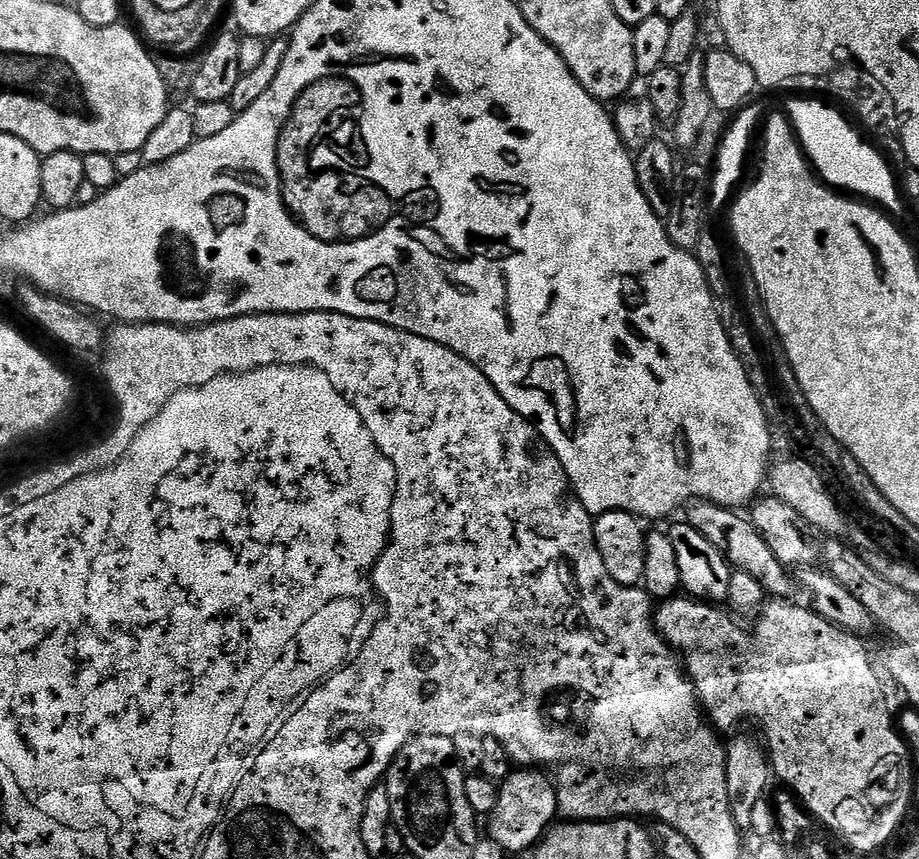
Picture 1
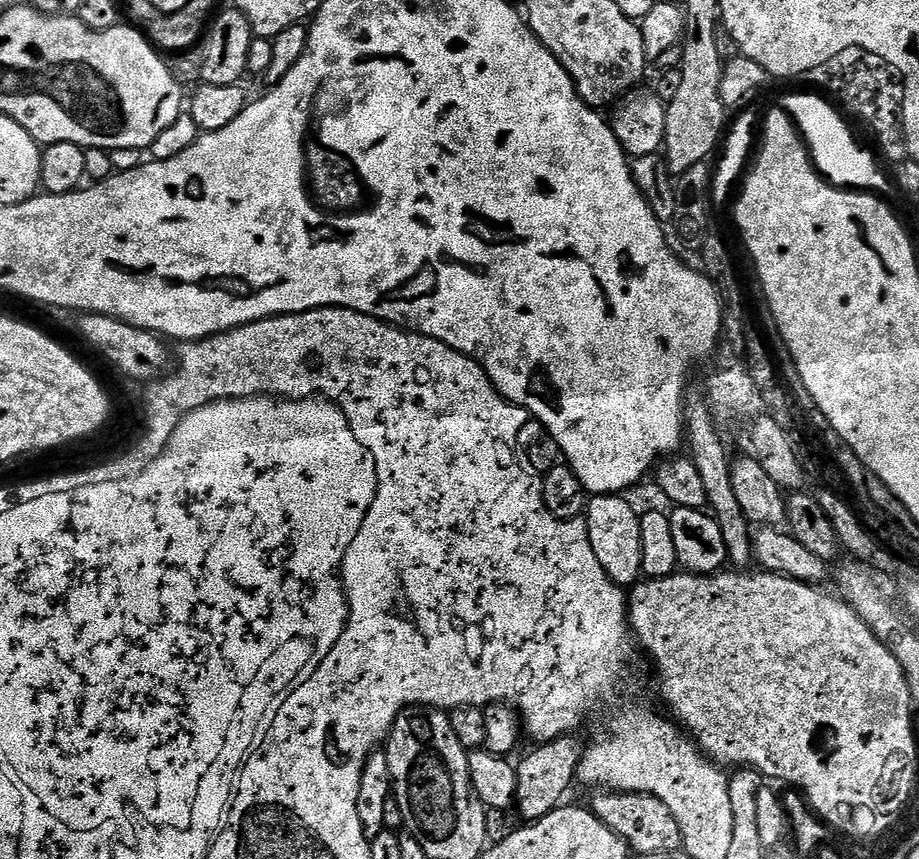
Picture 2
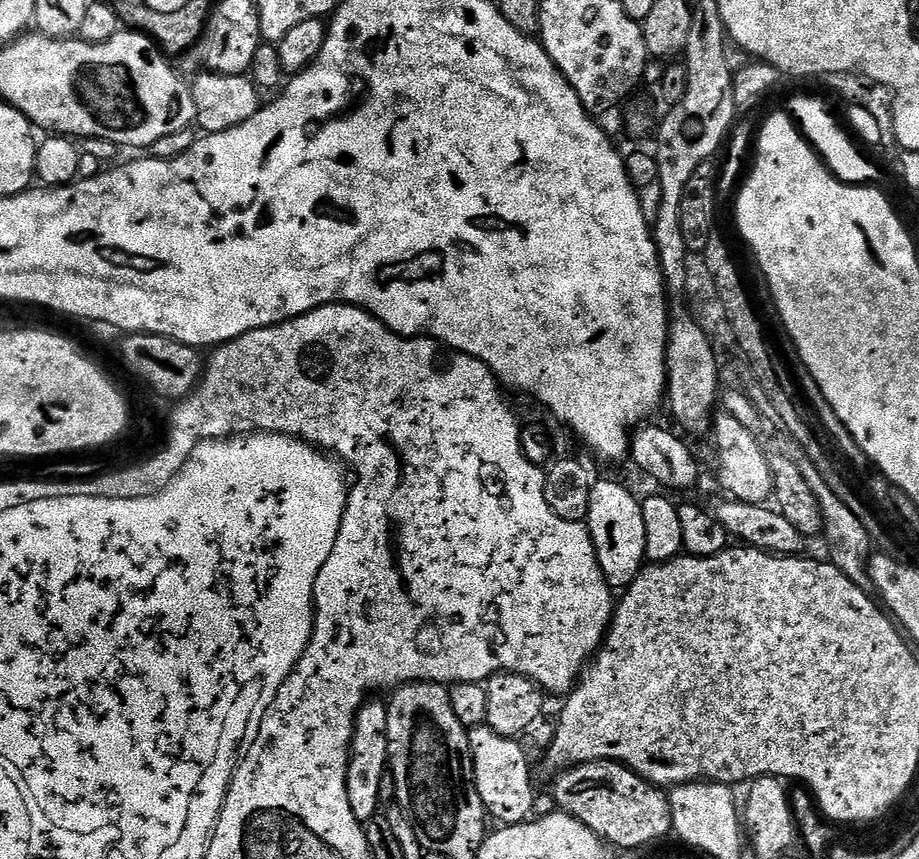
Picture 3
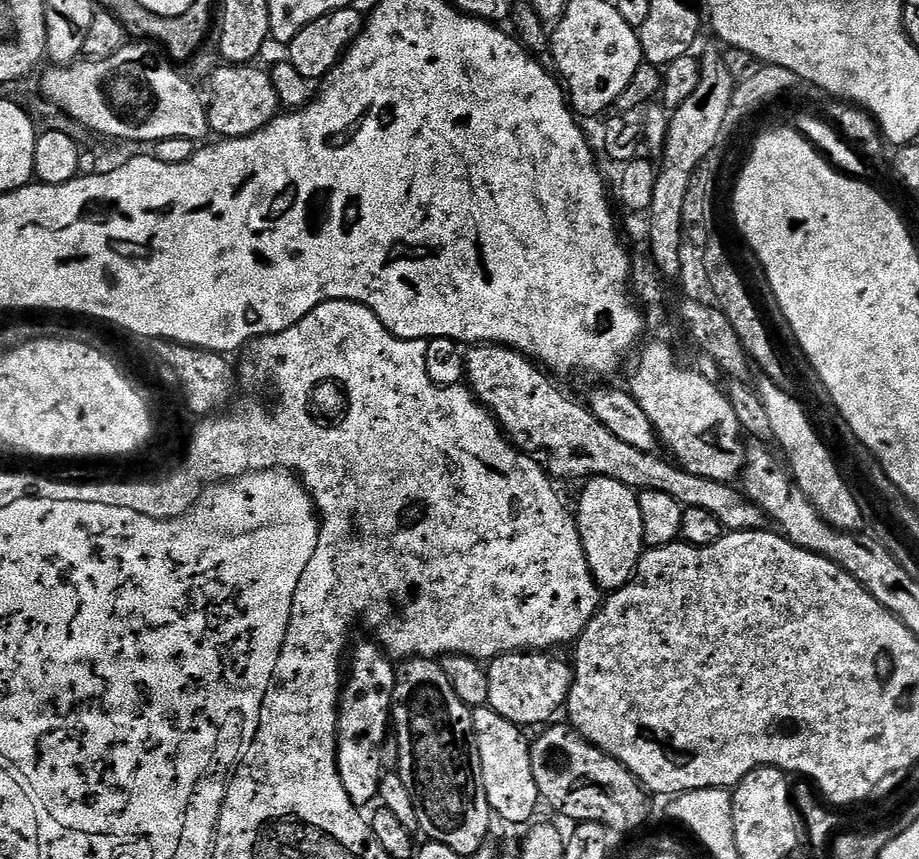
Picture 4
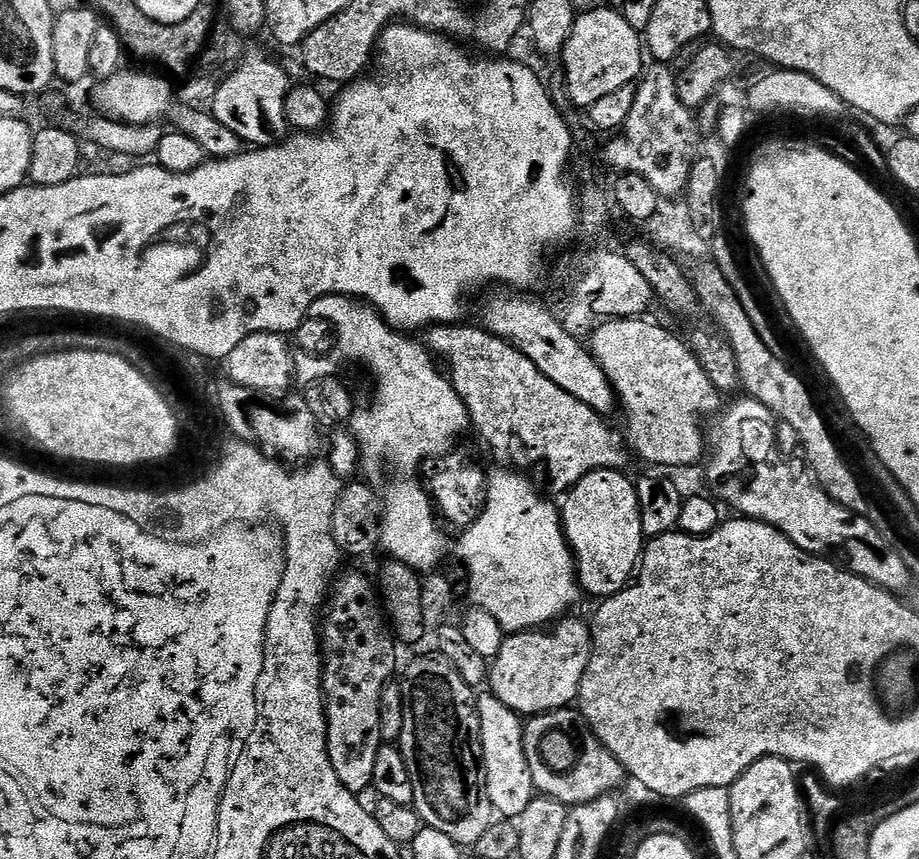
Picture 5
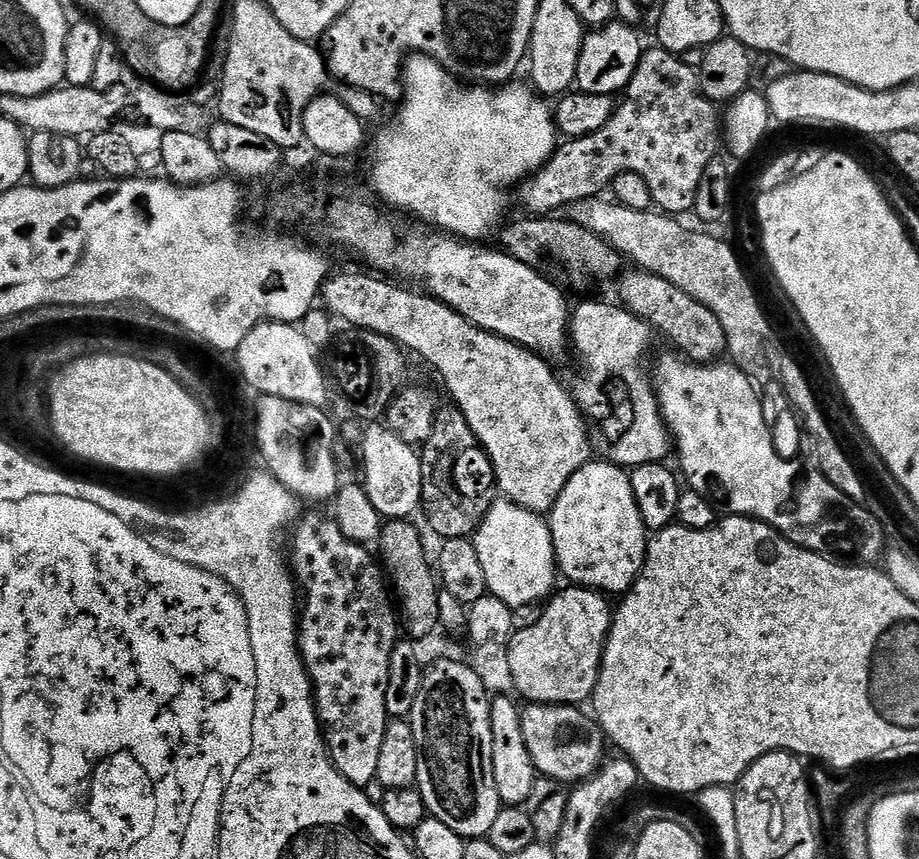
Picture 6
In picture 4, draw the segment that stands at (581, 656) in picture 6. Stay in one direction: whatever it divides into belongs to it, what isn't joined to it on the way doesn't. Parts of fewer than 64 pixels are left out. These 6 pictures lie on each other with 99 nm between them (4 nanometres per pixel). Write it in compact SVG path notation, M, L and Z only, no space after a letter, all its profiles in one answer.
M525 650L522 652L508 652L505 656L497 656L487 665L489 678L489 698L487 707L492 708L502 718L521 726L528 724L547 725L557 719L556 711L563 709L568 702L568 695L572 689L573 665L559 660L556 654L548 650Z

